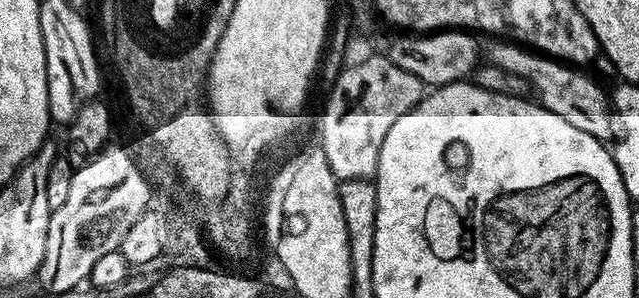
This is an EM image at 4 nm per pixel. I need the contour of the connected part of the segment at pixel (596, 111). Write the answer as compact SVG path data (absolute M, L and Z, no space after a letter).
M511 42L491 44L489 61L493 65L508 68L508 72L516 72L516 76L523 78L531 91L538 93L537 101L546 109L556 112L556 116L568 120L572 128L580 128L580 132L588 132L588 136L599 140L615 137L616 122L612 117L612 102L607 91L605 94L581 69Z

